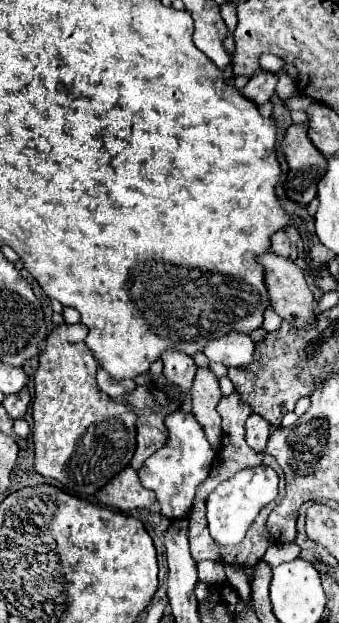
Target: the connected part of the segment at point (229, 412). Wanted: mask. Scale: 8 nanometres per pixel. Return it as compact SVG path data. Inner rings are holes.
M234 391L232 395L222 395L222 399L216 405L216 411L222 417L222 447L212 461L212 473L208 475L208 481L204 481L204 485L220 485L222 481L226 481L228 477L232 477L234 473L238 473L246 467L266 465L266 455L250 449L244 439L244 423L252 415L252 407Z

